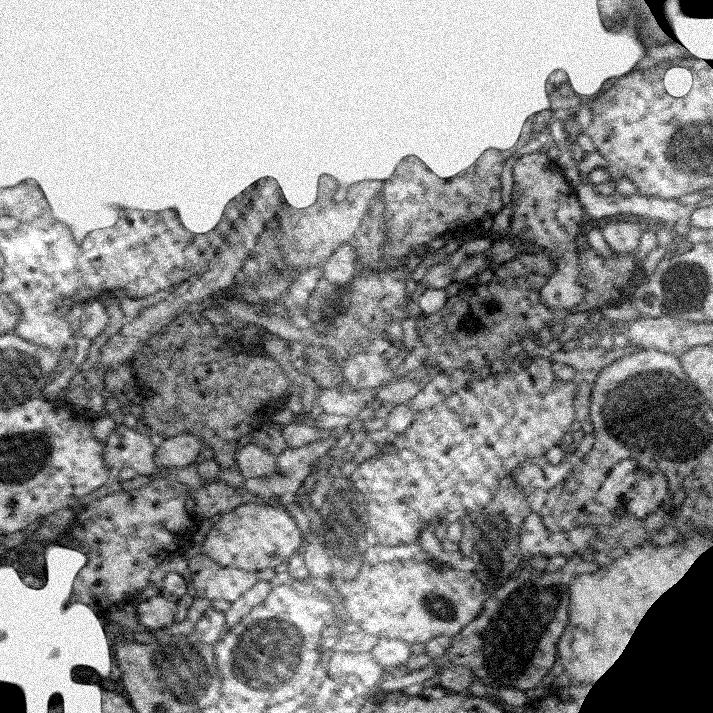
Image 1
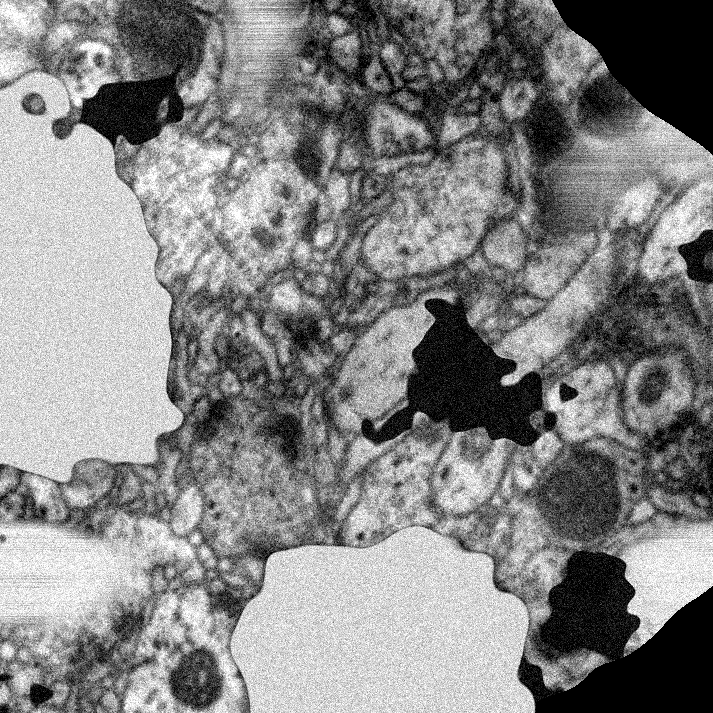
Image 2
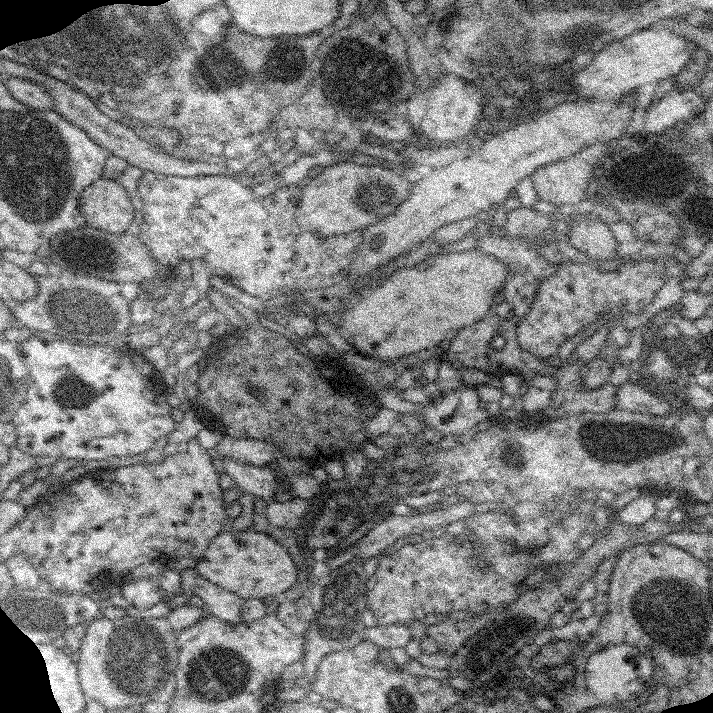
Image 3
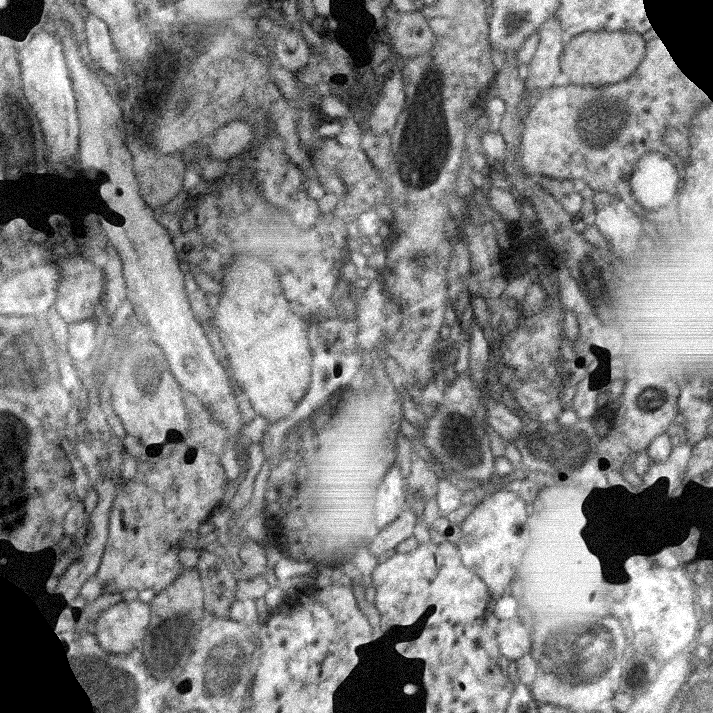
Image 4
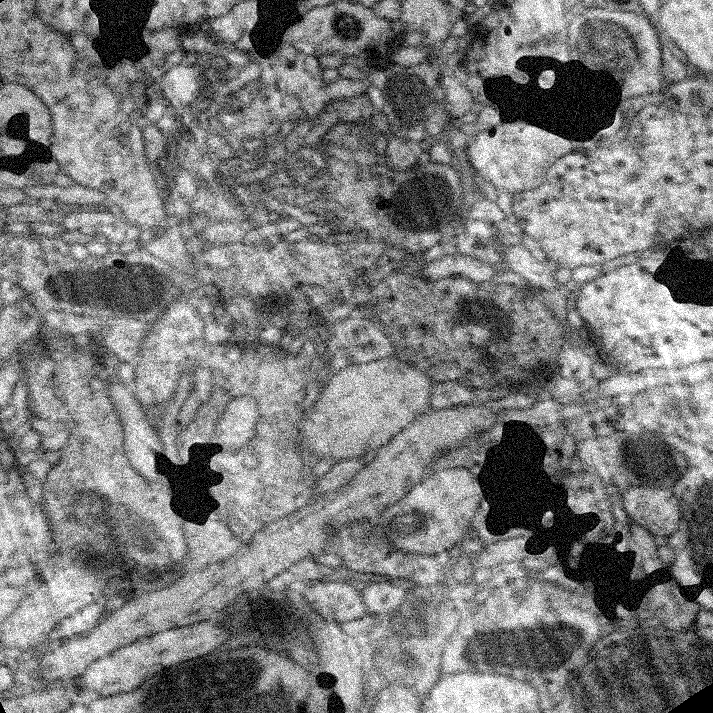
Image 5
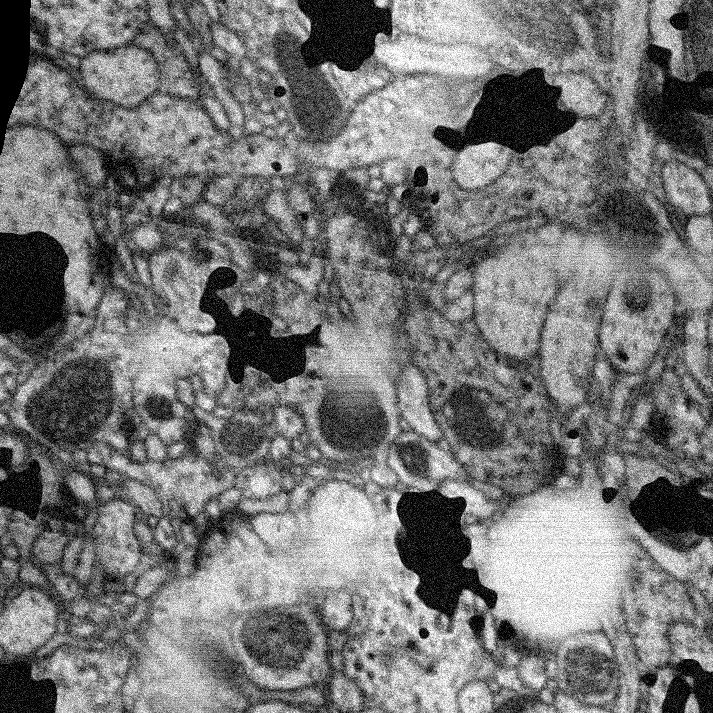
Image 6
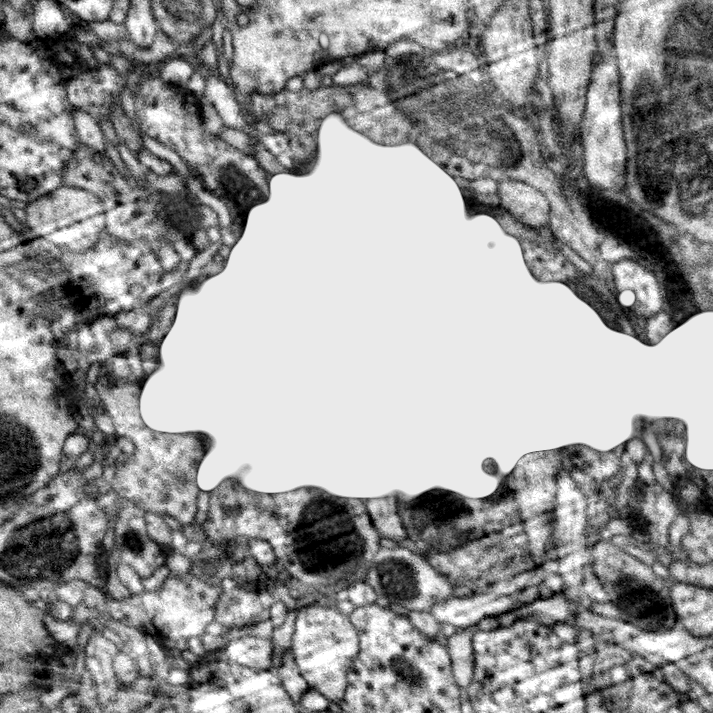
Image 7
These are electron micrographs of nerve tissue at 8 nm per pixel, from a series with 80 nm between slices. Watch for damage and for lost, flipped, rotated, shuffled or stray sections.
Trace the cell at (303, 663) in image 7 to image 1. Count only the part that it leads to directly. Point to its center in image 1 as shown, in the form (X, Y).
(255, 537)

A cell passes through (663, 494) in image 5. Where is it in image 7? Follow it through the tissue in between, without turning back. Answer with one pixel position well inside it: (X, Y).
(699, 609)

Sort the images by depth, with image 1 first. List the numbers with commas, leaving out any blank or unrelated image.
1, 2, 3, 4, 5, 6, 7

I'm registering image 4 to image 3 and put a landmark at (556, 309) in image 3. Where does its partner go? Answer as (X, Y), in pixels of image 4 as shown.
(284, 195)

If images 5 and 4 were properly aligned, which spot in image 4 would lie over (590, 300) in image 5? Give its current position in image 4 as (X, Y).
(339, 596)

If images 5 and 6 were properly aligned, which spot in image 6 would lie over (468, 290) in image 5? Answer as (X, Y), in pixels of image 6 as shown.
(445, 423)

